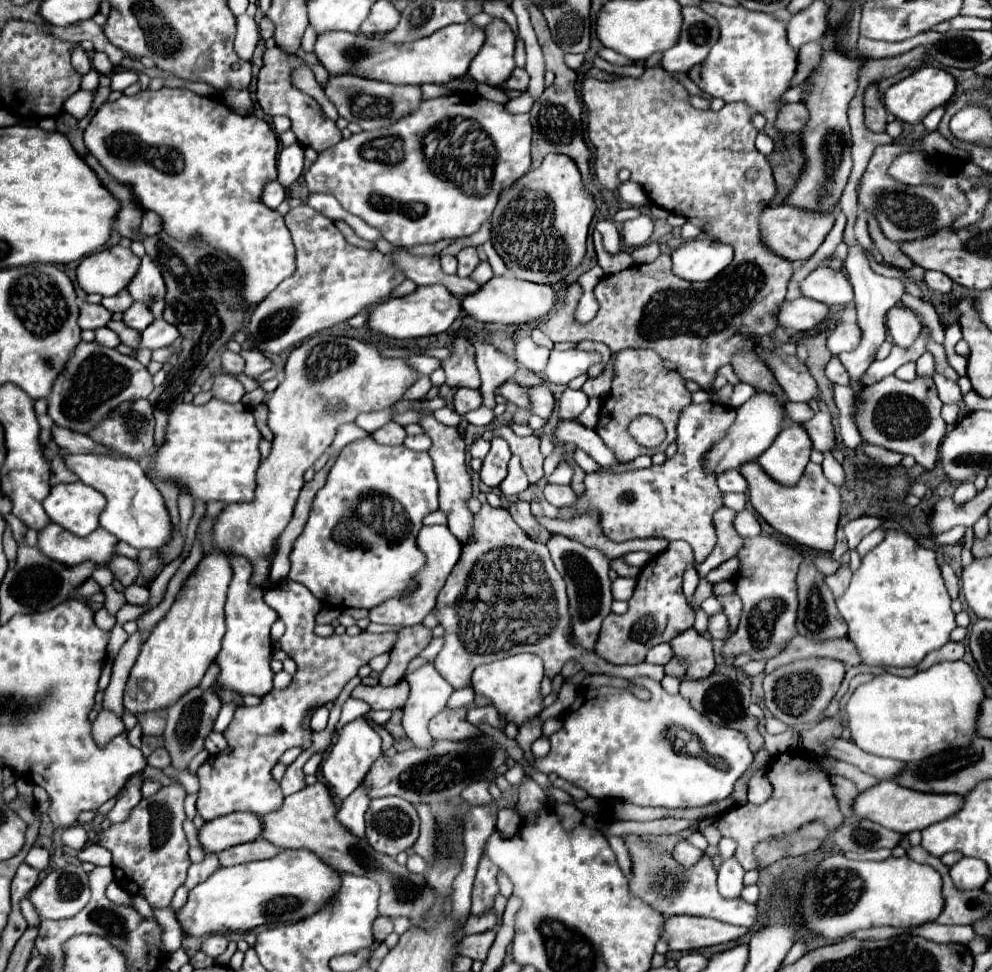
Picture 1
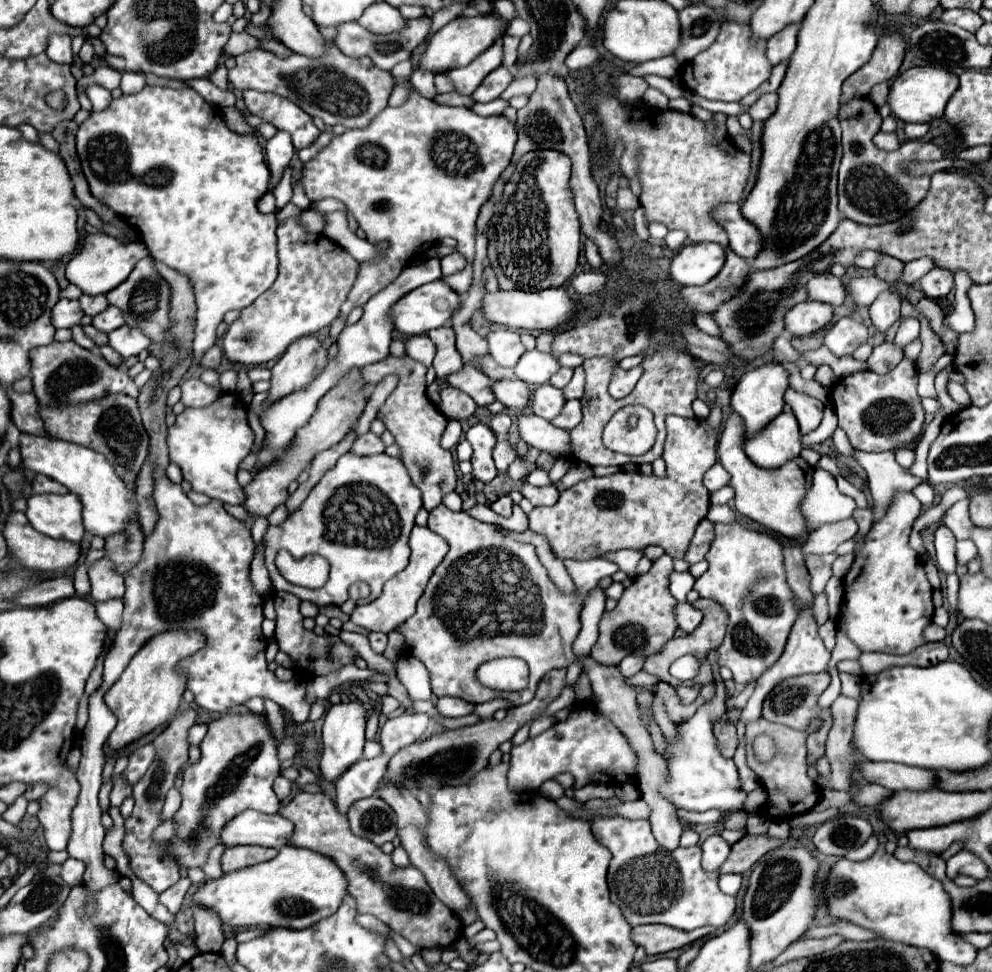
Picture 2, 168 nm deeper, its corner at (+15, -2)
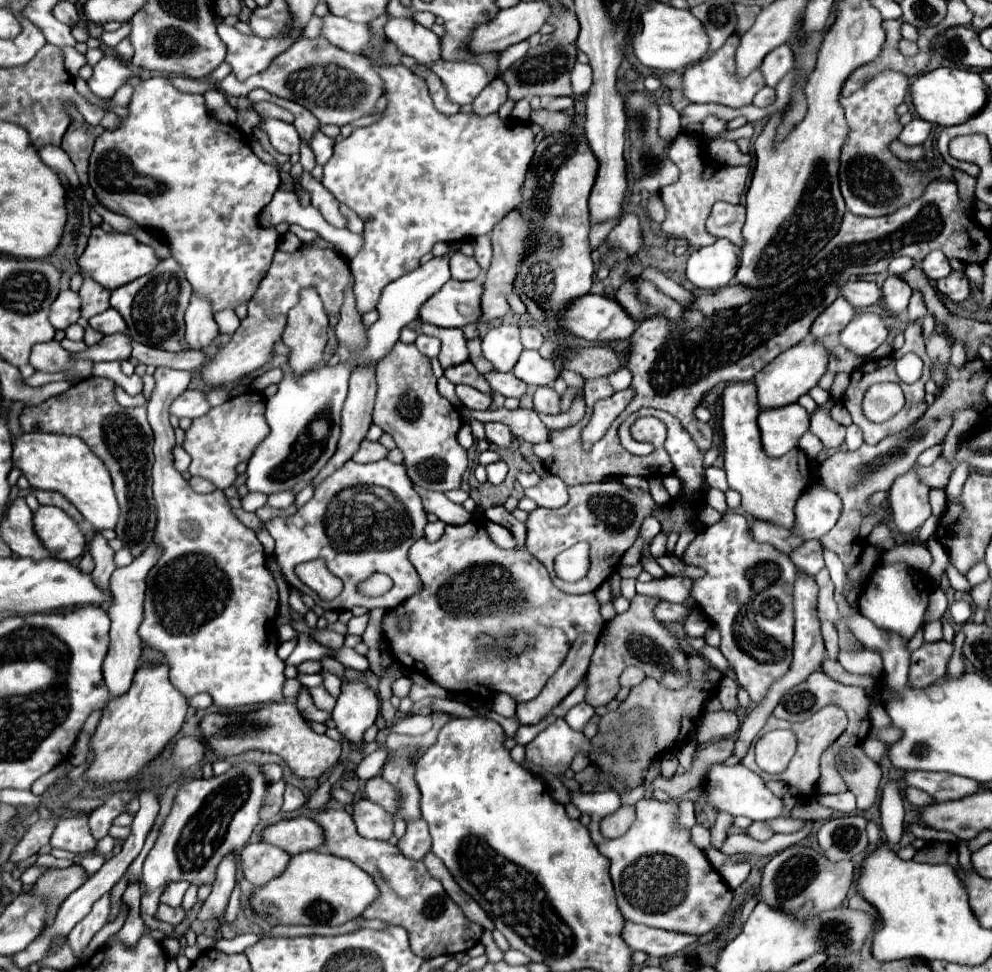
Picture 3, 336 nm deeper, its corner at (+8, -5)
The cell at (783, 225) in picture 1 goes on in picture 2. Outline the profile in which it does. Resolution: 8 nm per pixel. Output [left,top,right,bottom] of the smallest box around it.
[713,204,761,260]

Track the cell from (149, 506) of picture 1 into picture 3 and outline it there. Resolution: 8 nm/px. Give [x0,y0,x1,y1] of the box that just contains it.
[12,433,120,531]

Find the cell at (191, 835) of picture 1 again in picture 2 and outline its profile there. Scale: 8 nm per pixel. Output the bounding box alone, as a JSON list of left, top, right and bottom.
[203,844,225,878]

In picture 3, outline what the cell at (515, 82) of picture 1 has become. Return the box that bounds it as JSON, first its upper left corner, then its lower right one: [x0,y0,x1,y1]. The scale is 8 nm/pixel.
[472,77,508,115]

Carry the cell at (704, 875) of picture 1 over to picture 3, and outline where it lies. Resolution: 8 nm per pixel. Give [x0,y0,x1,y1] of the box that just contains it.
[596,799,730,935]

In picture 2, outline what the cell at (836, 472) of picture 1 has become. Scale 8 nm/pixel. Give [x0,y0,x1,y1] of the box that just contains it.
[801,470,855,532]

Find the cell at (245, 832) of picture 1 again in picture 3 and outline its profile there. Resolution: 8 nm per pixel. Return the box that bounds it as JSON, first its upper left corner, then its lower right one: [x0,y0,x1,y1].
[262,817,322,855]

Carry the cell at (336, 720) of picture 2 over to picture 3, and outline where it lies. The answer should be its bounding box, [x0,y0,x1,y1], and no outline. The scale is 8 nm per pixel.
[332,681,378,747]

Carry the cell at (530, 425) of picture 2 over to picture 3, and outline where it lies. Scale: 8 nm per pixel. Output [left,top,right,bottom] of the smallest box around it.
[460,407,550,445]

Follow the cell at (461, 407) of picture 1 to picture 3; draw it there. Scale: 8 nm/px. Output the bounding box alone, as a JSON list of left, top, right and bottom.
[456,385,492,411]

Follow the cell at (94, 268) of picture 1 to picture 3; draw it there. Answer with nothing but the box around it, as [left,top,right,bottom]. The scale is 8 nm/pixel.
[78,227,158,291]

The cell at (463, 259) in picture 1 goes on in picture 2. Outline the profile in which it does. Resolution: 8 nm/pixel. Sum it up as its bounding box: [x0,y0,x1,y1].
[441,252,467,276]

